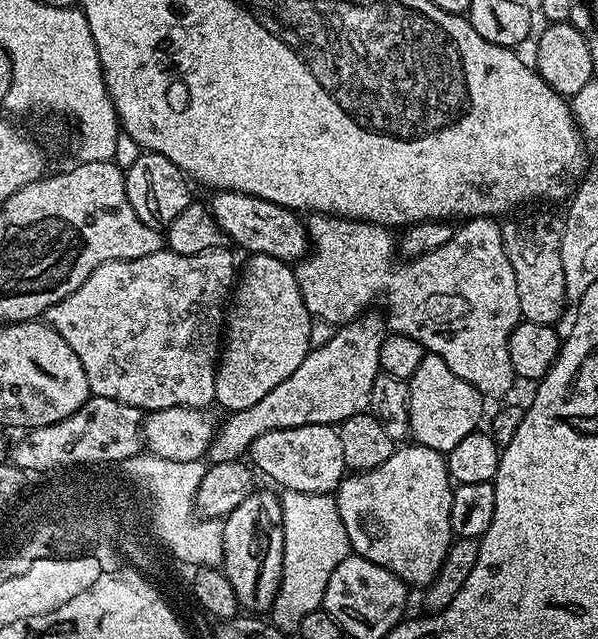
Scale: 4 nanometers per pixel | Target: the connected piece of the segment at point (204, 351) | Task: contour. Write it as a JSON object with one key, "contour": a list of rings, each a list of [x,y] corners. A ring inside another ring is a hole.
{"contour":[[[224,247],[215,248],[211,252],[184,256],[175,254],[168,250],[162,250],[155,254],[147,254],[147,258],[135,258],[134,260],[112,260],[103,262],[67,298],[63,298],[58,304],[52,306],[43,313],[45,323],[52,326],[75,350],[79,362],[83,364],[84,373],[87,374],[89,391],[94,396],[112,398],[115,401],[123,402],[125,405],[135,406],[143,412],[157,411],[159,409],[171,408],[200,408],[206,409],[207,405],[214,403],[215,378],[217,377],[217,362],[220,357],[221,343],[223,340],[223,325],[227,319],[227,301],[231,296],[231,289],[235,284],[235,264],[233,268],[233,256],[225,252]]]}

